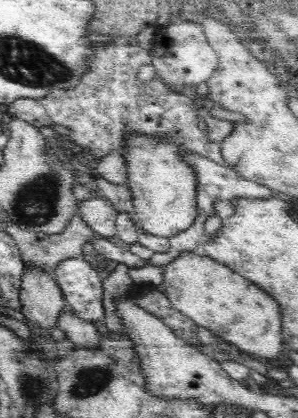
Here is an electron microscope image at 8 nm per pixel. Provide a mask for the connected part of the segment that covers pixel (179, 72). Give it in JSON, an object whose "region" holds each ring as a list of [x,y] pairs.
{"region":[[[179,20],[176,24],[157,27],[154,46],[149,52],[155,74],[174,93],[182,93],[185,89],[196,90],[202,82],[206,84],[206,80],[210,80],[211,74],[219,66],[218,56],[210,47],[202,26],[192,21]]]}

